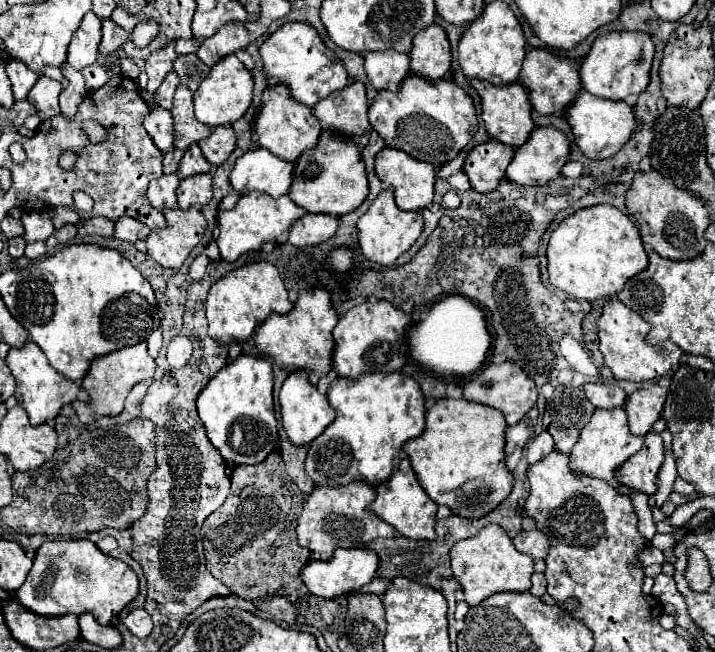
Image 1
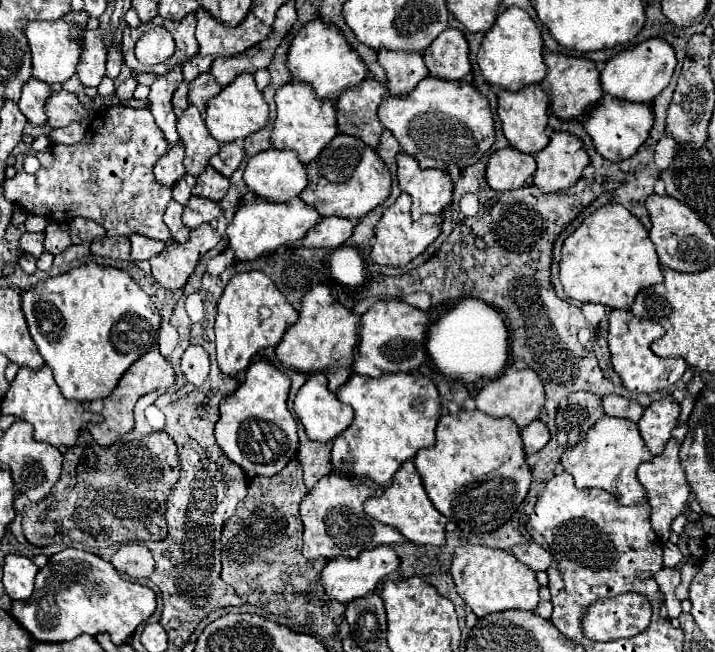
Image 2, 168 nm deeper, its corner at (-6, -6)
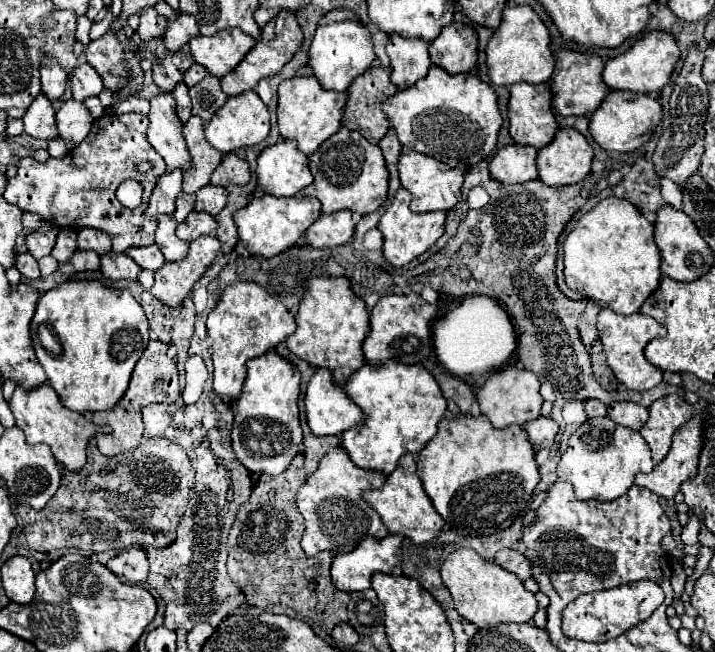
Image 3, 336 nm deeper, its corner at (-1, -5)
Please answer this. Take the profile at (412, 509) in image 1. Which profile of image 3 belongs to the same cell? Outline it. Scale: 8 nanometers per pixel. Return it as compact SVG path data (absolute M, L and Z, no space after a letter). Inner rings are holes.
M402 455L394 473L386 477L386 483L380 489L364 491L364 499L380 515L380 519L384 521L390 533L404 535L412 543L426 543L426 541L436 539L444 525L442 517L436 513L436 509L432 507L432 501L422 489L422 483L416 475L416 461L412 455Z

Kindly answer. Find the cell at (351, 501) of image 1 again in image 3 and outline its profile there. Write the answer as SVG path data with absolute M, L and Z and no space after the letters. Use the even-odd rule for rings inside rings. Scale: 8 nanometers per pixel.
M330 451L330 455L324 455L318 463L318 469L314 475L306 479L306 483L300 487L296 505L298 511L304 517L304 537L302 537L302 549L306 557L318 555L320 551L328 551L332 555L338 553L350 553L360 541L366 537L384 539L388 535L386 525L378 517L378 513L372 511L372 507L362 499L362 493L366 489L382 487L386 481L386 475L378 471L362 471L358 469L346 451Z

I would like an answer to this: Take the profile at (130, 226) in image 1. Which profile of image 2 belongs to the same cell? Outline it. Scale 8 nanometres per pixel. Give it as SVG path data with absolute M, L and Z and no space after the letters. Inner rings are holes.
M139 234L131 236L129 240L131 240L131 258L133 260L149 260L153 256L159 256L163 252L163 248L167 246L167 242L143 238Z

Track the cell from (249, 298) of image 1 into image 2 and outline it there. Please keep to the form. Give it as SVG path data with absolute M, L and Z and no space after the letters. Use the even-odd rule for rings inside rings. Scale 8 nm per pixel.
M241 272L235 274L223 290L217 304L215 336L217 336L217 364L225 376L235 378L245 372L251 358L269 348L277 346L291 324L297 322L297 310L285 300L275 288L273 280L263 272Z

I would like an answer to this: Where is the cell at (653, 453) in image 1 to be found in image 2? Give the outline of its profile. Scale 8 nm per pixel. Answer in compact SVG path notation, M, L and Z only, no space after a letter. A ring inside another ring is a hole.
M671 438L661 456L655 456L651 462L641 464L637 470L637 480L645 488L649 502L651 502L651 524L657 536L663 542L667 542L671 534L671 522L683 512L683 508L687 506L687 496L689 496L689 486L685 482L685 474L679 462L679 442Z

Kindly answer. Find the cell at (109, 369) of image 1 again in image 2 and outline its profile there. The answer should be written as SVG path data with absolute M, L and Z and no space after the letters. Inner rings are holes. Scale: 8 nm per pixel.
M153 348L151 352L147 352L145 356L141 356L129 370L127 374L119 380L117 388L113 390L111 396L103 398L103 400L95 400L89 404L89 410L95 412L95 414L101 414L103 416L103 422L101 424L89 424L89 432L93 434L93 438L99 438L99 444L101 446L111 446L113 442L117 442L123 434L131 432L133 426L135 426L135 420L133 420L133 406L137 404L137 400L149 392L155 392L155 390L167 390L175 384L175 372L171 368L171 362L167 358L161 356L159 348Z

